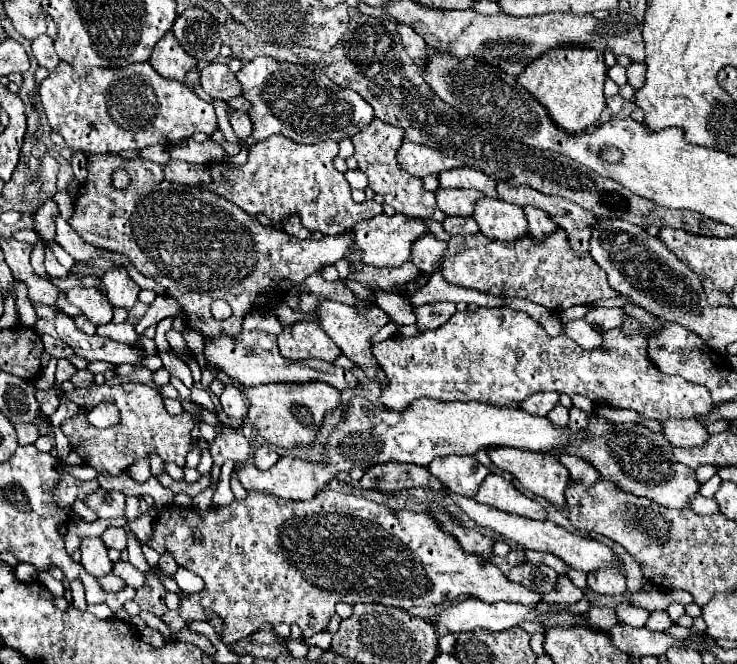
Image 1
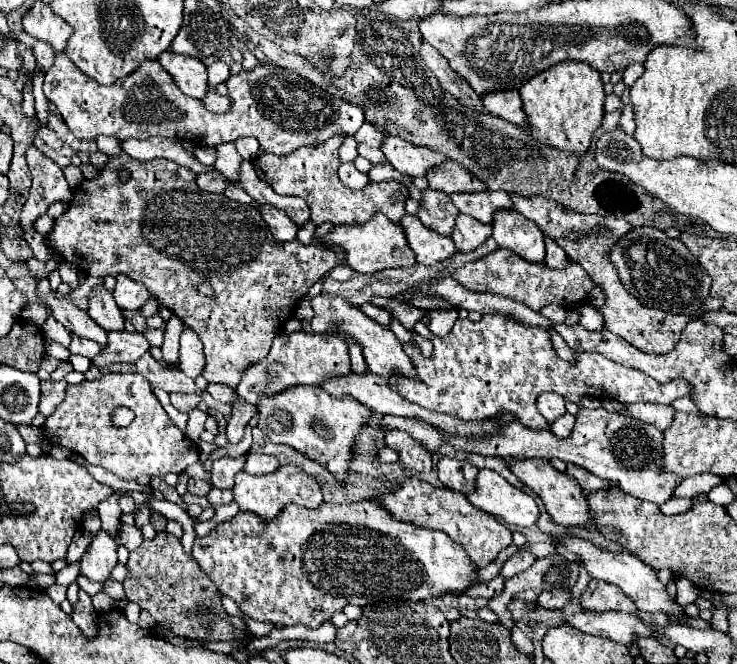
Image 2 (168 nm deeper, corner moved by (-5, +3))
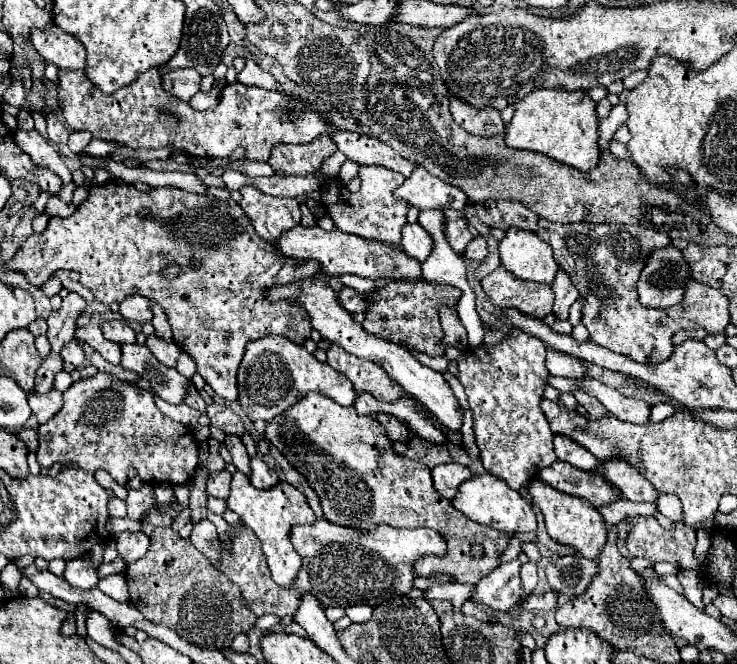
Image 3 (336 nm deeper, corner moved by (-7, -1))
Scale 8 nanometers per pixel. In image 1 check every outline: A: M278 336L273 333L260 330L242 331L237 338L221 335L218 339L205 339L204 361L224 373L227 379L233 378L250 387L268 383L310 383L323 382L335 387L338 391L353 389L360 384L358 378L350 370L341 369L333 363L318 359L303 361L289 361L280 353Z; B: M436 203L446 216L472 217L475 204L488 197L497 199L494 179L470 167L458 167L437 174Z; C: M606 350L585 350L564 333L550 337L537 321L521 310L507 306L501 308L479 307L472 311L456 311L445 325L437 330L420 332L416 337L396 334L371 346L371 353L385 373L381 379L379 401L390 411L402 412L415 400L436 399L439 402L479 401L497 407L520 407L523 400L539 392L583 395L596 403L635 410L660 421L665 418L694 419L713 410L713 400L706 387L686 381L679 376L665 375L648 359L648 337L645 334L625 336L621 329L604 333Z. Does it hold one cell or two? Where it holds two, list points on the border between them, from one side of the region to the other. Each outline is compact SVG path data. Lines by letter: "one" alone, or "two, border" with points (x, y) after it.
A: one
B: two, border (439, 188), (471, 187), (479, 190), (485, 196)
C: one

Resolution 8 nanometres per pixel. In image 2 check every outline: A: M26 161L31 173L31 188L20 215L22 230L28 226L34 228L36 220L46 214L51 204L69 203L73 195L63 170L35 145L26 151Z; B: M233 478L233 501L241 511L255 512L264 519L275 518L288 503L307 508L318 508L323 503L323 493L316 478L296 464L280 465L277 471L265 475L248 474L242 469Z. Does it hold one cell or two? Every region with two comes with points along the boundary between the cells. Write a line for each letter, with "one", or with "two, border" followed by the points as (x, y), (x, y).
A: one
B: one

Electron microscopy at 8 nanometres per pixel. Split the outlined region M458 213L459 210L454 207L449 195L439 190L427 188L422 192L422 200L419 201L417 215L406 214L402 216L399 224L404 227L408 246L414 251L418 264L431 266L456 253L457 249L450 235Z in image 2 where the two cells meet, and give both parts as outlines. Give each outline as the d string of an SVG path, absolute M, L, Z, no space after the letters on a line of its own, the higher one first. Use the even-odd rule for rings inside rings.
M430 188L423 190L417 218L426 227L450 236L458 213L449 195Z
M417 215L402 216L399 224L404 227L408 246L414 251L418 264L431 266L456 253L452 237L422 224Z

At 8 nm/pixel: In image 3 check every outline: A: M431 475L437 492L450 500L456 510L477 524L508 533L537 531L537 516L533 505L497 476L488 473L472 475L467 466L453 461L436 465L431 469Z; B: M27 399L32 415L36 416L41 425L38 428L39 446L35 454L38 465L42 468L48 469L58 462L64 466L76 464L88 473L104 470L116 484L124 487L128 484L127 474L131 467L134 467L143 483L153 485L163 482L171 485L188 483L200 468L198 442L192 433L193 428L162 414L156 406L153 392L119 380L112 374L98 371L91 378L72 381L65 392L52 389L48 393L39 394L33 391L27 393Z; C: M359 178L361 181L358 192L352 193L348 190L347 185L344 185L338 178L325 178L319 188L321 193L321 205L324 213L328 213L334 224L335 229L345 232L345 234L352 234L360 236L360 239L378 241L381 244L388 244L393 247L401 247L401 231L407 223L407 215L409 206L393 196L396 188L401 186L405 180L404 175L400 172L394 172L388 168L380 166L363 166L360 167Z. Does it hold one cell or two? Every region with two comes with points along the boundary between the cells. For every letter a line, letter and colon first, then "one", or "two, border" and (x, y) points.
A: two, border (472, 475), (456, 489), (455, 496), (450, 500)
B: two, border (62, 392), (62, 403), (59, 410), (40, 424)
C: one

